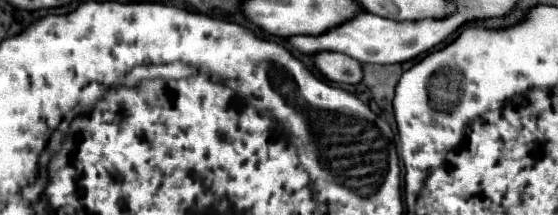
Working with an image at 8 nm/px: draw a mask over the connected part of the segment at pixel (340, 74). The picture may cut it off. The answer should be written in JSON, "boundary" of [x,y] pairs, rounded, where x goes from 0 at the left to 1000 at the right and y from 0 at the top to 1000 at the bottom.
{"boundary":[[[566,247],[559,256],[566,312],[577,330],[577,349],[599,386],[627,386],[642,395],[649,386],[649,293],[613,256],[613,247]]]}

